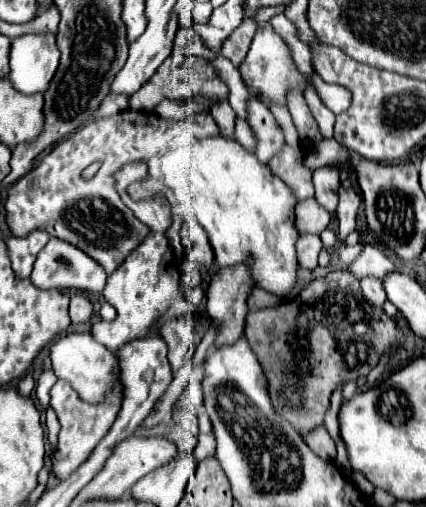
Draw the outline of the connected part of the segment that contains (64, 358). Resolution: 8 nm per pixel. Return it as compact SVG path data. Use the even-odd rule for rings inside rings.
M73 332L73 334L59 336L51 344L49 356L53 362L53 372L61 380L67 380L79 392L79 396L87 402L101 402L107 388L111 388L115 384L115 378L119 372L115 354L111 350L107 350L103 344L95 342L89 332Z

